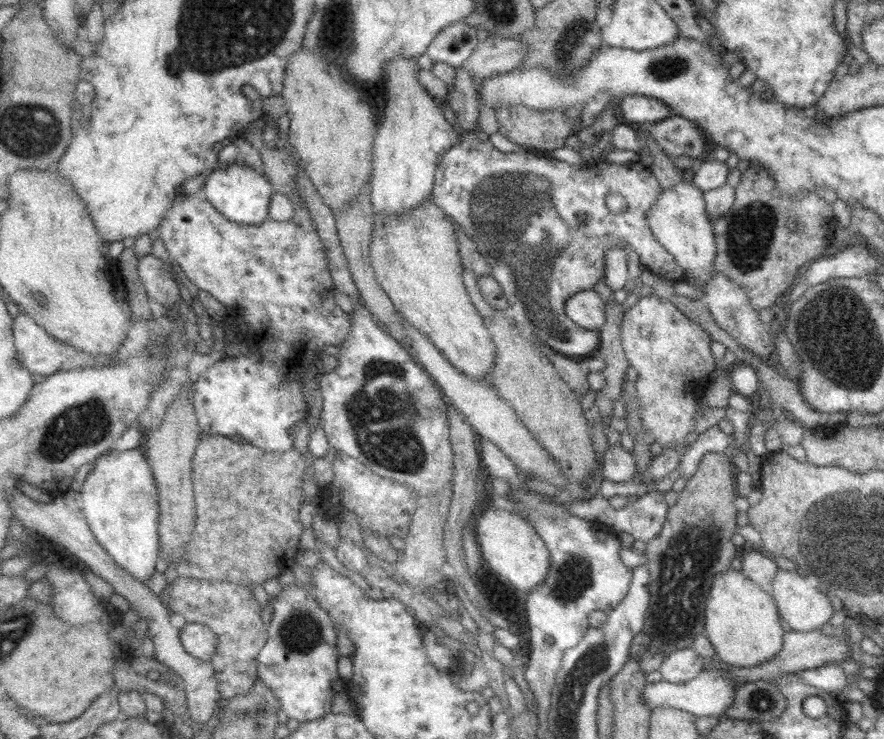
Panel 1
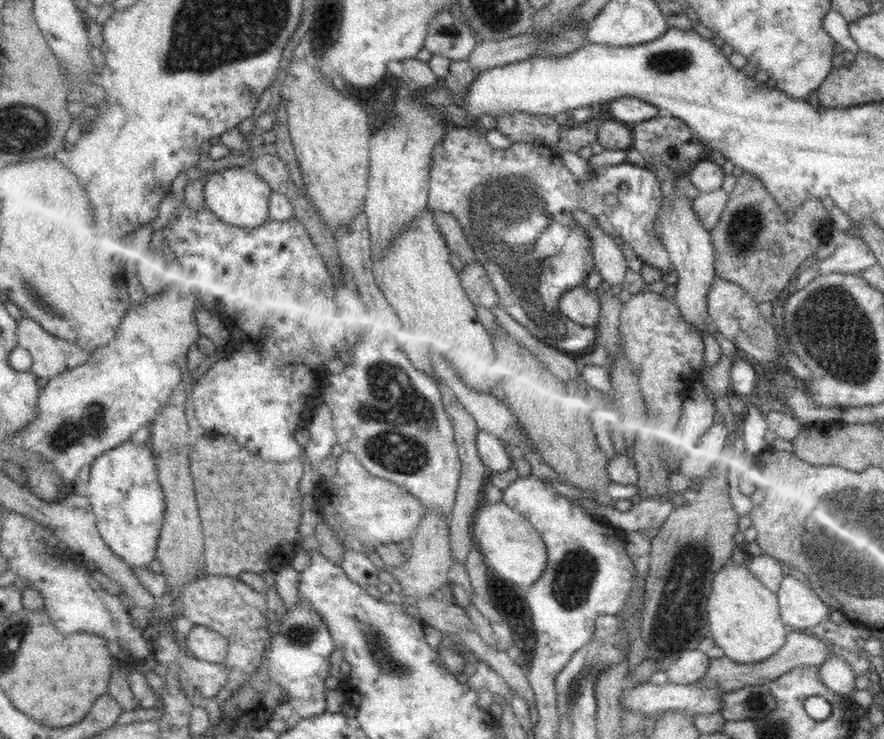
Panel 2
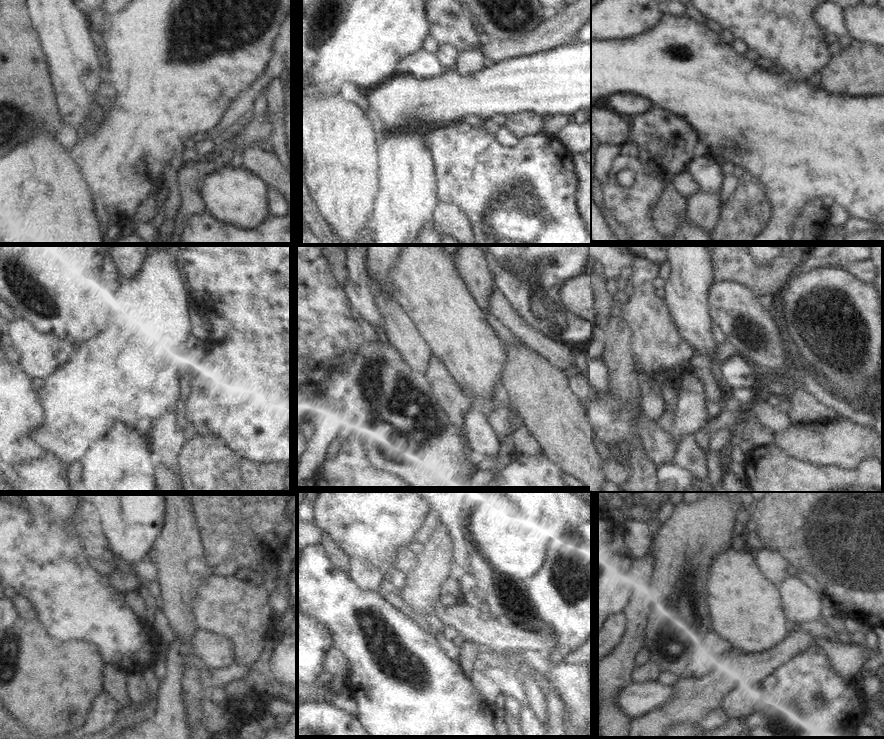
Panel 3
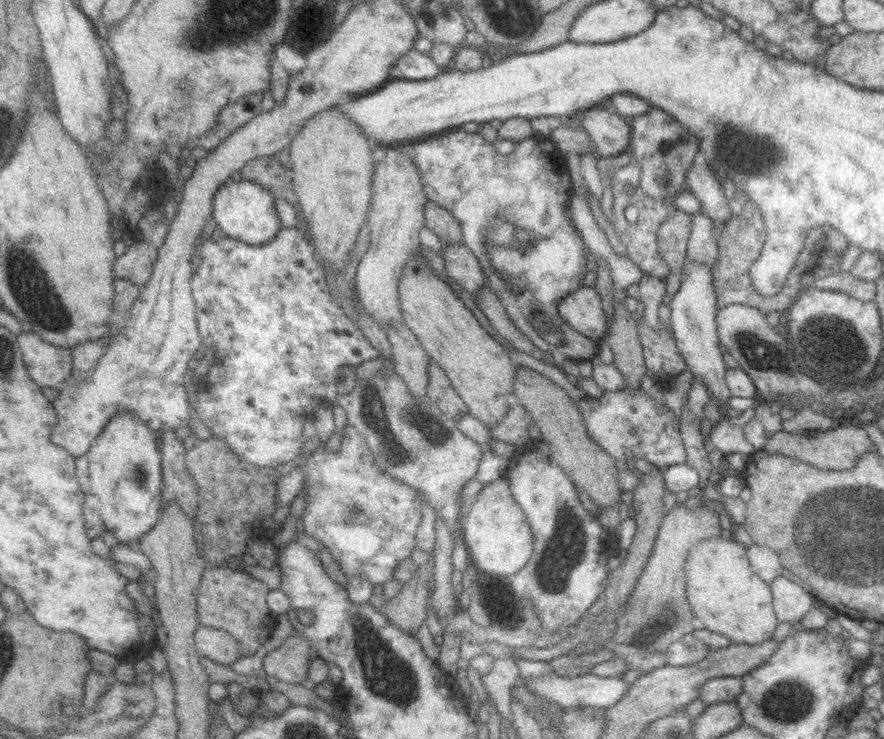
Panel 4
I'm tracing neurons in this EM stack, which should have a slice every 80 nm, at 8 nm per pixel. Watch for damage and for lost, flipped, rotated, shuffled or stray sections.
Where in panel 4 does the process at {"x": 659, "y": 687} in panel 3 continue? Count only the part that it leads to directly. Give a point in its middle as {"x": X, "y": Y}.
{"x": 587, "y": 691}

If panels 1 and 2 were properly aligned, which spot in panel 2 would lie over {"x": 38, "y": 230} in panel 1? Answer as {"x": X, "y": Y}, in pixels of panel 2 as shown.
{"x": 42, "y": 230}

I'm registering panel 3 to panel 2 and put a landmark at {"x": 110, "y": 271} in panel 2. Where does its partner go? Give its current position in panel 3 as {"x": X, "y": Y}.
{"x": 96, "y": 266}

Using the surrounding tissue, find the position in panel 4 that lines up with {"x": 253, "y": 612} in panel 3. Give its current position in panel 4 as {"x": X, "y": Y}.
{"x": 251, "y": 610}

